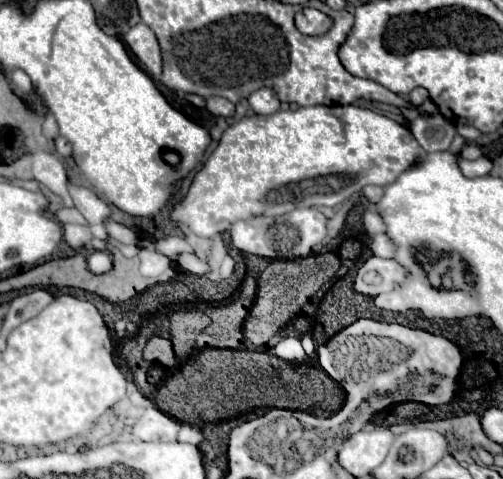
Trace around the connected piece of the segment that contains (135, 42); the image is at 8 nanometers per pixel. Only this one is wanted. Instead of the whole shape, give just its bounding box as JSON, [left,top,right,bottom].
[123,23,161,79]

